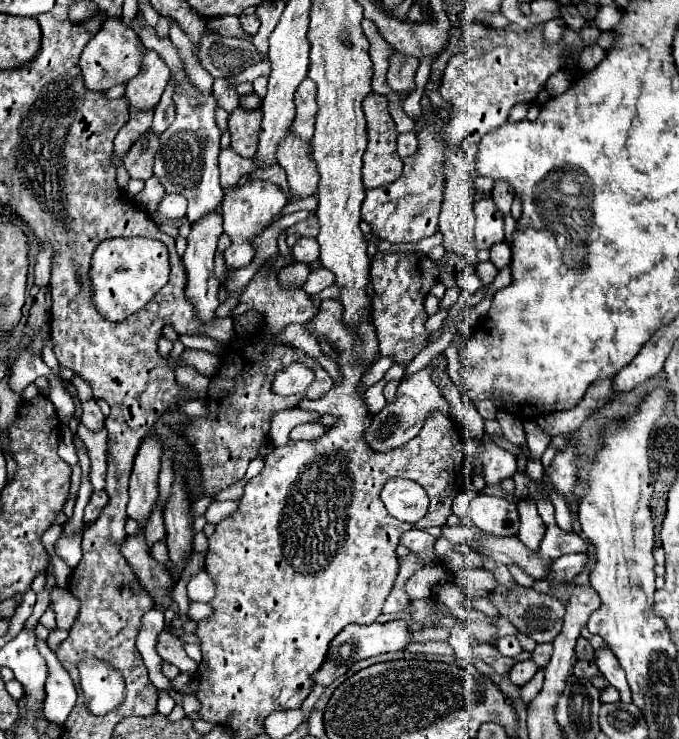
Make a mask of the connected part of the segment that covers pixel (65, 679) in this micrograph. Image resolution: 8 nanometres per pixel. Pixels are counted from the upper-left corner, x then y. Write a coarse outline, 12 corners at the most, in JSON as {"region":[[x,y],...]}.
{"region":[[47,644],[46,719],[64,723],[76,703],[68,671]]}

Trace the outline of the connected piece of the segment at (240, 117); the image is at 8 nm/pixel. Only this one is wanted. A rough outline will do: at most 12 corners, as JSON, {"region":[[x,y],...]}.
{"region":[[238,107],[228,127],[232,149],[254,157],[262,111]]}

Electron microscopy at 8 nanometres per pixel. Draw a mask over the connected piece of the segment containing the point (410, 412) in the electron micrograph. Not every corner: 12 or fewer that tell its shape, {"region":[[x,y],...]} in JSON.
{"region":[[422,369],[372,417],[364,441],[378,453],[414,439],[448,403]]}

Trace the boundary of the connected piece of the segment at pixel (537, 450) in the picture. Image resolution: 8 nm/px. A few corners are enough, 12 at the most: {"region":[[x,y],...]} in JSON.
{"region":[[524,421],[530,455],[540,459],[550,443],[550,435],[534,421]]}

